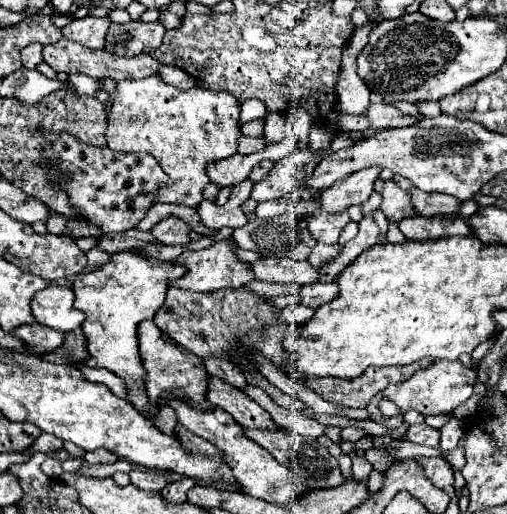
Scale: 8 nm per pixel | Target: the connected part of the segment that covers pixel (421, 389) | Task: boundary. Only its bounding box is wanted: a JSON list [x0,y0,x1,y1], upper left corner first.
[367,362,477,426]

